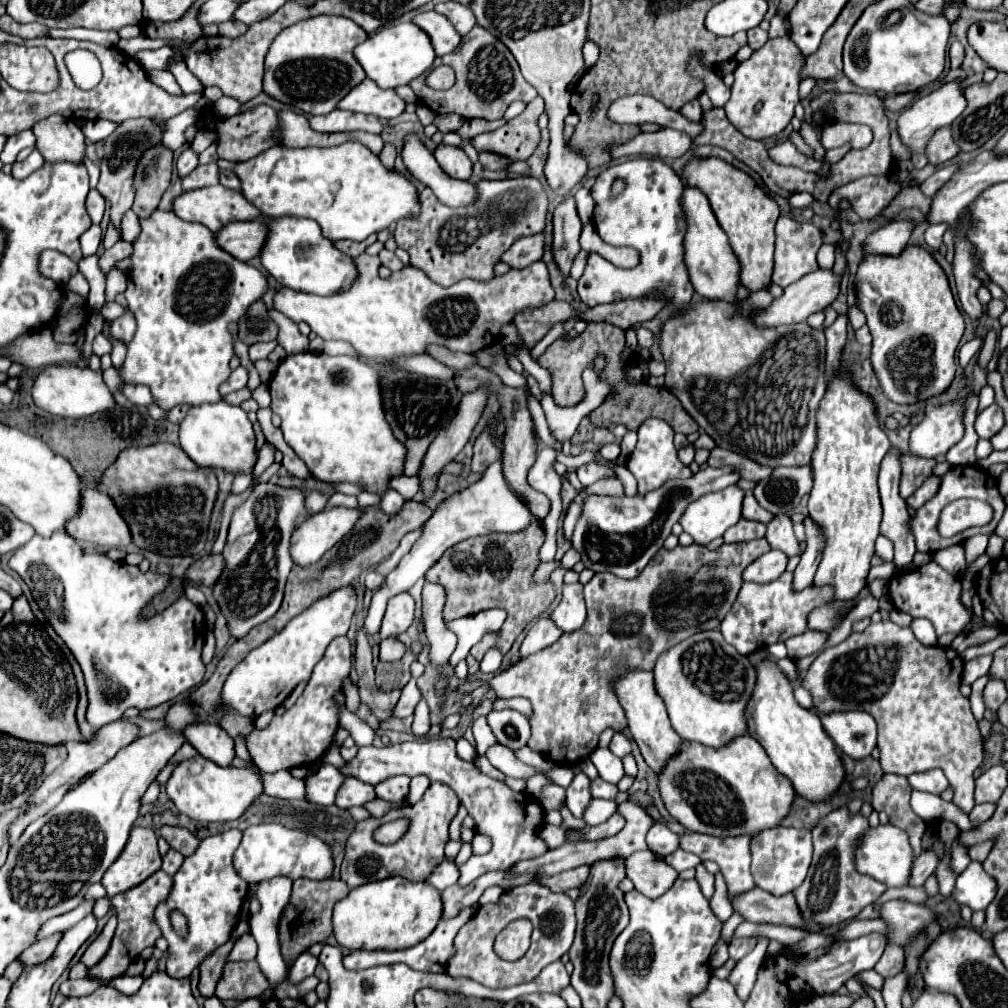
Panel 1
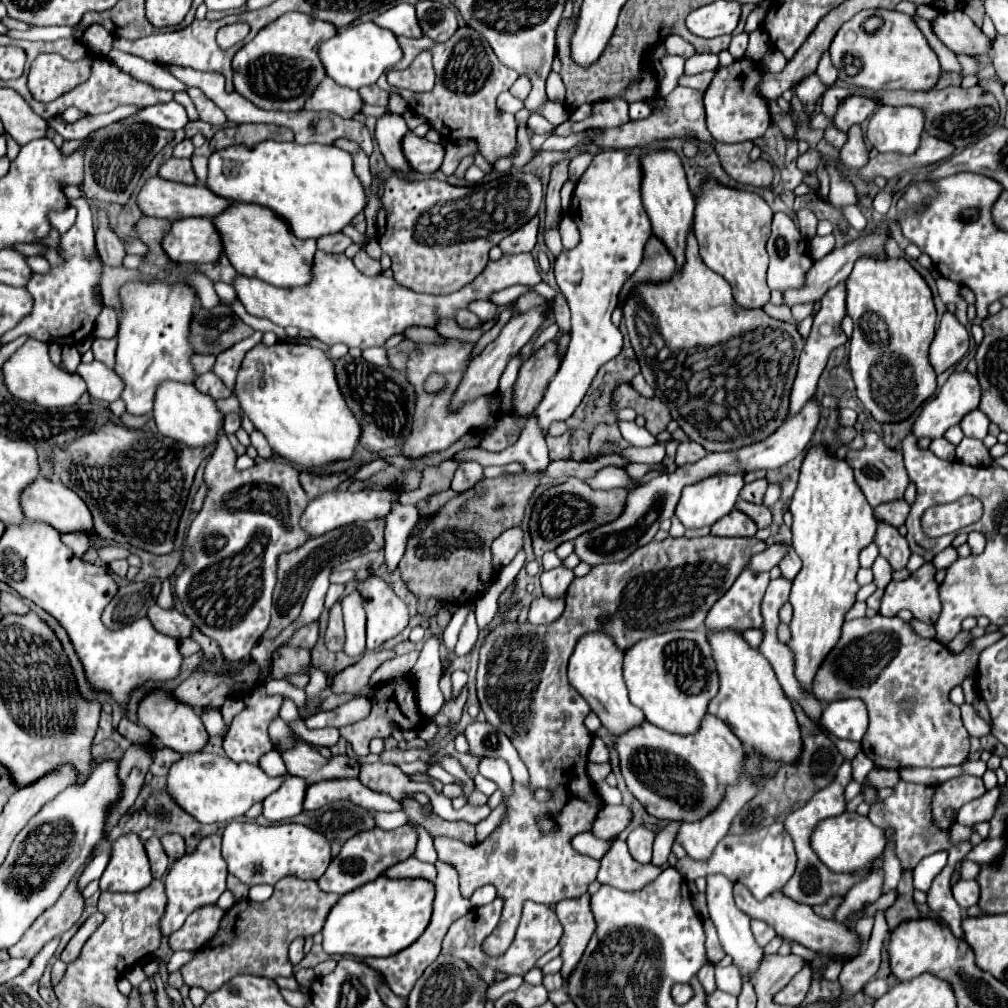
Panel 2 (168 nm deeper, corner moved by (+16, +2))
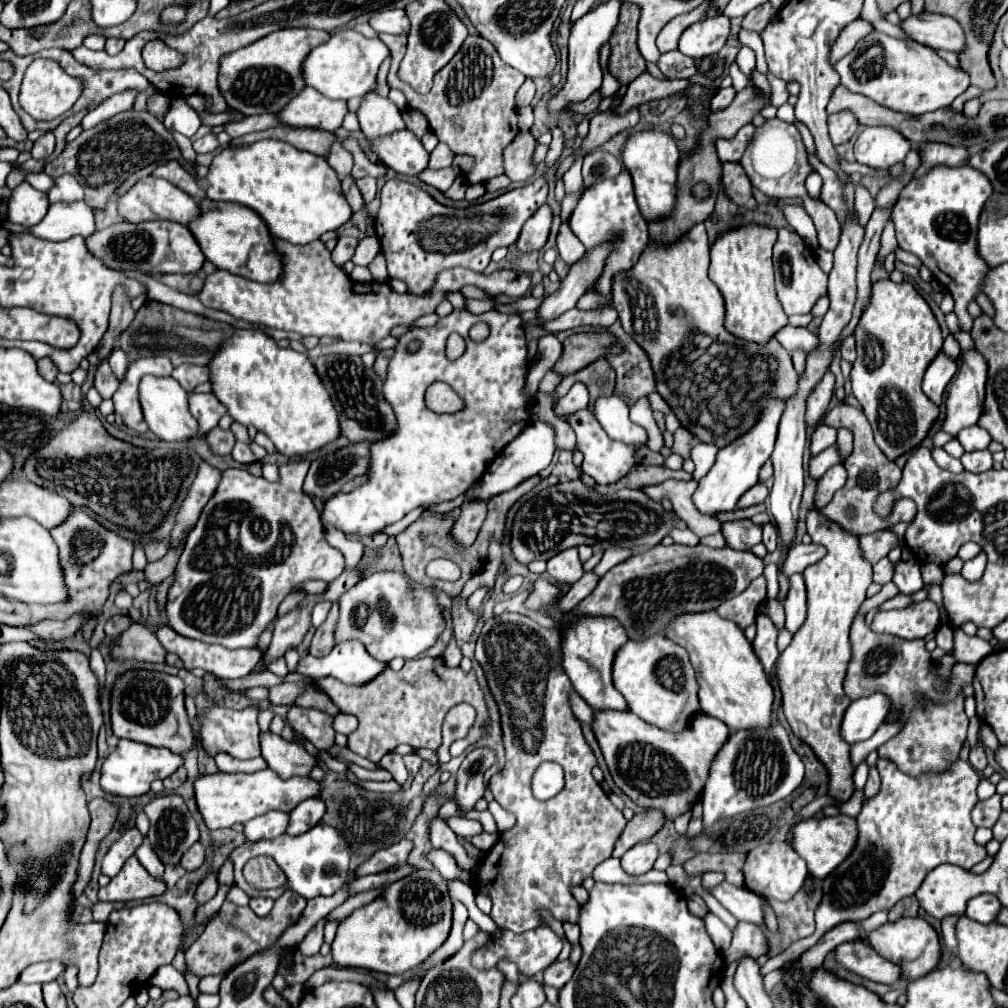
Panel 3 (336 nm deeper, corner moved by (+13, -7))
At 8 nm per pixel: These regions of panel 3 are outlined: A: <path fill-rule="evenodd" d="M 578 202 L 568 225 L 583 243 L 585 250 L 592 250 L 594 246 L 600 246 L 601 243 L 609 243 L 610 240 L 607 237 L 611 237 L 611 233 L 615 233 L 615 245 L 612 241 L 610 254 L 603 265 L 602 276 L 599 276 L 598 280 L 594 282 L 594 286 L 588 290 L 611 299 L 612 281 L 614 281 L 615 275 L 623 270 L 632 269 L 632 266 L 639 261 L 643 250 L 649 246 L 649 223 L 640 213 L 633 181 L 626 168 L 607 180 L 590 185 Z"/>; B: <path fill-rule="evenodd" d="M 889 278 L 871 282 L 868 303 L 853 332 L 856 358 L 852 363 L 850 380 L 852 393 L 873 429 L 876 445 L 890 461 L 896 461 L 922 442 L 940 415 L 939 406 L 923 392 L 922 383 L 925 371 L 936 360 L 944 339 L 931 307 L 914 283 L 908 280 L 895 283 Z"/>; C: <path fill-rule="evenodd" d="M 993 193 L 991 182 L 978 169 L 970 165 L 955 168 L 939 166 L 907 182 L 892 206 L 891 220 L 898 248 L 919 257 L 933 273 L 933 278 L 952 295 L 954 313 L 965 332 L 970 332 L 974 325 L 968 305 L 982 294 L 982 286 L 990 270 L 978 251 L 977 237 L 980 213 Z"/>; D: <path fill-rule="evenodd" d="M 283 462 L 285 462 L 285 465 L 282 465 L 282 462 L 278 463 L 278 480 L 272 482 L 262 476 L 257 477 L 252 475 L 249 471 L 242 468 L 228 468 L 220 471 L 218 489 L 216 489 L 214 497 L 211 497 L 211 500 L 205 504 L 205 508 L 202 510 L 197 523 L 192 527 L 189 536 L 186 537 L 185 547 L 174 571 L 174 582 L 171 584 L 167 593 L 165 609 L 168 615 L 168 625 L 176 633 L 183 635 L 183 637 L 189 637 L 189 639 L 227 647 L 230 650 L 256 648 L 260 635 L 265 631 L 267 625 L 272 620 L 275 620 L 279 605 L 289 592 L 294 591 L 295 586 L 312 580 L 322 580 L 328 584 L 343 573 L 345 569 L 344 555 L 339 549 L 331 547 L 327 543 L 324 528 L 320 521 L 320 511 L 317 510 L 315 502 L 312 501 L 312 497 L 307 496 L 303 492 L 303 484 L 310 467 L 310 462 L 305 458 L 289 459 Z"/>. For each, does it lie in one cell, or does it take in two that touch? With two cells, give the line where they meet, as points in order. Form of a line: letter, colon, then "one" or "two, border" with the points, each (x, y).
A: one
B: one
C: one
D: one

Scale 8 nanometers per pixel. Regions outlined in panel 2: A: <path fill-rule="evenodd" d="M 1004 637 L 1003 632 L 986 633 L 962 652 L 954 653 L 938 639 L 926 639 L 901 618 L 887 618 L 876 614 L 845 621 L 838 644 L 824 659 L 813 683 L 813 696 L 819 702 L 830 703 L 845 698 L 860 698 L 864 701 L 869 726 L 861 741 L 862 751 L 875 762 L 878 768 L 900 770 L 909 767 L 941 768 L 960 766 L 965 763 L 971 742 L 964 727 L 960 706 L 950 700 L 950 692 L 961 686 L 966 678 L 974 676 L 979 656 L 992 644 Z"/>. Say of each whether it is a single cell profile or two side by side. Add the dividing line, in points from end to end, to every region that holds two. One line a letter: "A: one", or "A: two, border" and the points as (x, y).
A: one

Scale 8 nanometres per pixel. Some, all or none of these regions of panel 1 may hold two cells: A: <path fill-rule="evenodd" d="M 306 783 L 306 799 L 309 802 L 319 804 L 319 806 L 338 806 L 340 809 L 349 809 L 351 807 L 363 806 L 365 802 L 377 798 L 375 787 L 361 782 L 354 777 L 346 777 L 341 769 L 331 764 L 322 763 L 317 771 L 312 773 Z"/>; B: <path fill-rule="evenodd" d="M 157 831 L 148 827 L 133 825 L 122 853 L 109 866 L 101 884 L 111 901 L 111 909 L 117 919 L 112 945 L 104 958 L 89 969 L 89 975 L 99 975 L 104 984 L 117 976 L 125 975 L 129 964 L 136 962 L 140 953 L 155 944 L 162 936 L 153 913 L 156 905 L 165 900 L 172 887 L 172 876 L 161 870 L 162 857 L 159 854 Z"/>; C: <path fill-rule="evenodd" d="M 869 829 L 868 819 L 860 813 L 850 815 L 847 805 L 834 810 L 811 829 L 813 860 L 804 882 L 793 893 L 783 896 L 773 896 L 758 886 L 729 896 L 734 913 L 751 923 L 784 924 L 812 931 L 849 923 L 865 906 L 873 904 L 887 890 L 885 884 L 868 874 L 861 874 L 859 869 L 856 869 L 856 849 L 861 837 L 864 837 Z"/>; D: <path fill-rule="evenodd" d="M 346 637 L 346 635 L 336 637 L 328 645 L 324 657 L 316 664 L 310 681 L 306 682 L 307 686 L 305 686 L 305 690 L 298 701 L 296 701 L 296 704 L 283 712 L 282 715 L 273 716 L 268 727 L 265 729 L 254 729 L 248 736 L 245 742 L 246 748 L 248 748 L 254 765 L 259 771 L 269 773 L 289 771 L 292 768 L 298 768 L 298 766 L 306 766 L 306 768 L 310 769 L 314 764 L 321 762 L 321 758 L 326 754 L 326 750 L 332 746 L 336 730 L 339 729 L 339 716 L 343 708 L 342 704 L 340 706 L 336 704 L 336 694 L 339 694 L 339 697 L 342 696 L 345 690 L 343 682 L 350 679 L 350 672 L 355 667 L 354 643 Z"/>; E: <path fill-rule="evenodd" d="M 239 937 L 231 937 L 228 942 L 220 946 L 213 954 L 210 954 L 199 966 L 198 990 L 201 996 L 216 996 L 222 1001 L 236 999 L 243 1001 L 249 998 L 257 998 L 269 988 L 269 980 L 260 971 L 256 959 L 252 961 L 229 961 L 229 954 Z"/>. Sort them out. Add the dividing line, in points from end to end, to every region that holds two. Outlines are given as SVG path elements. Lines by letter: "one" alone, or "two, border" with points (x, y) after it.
A: two, border (346, 777), (337, 790), (334, 800), (335, 804)
B: two, border (160, 869), (158, 868), (136, 885), (116, 893), (110, 898)
C: two, border (793, 893), (792, 895), (800, 916), (818, 929)
D: one
E: two, border (228, 960), (223, 966), (222, 976), (215, 987), (215, 994)

